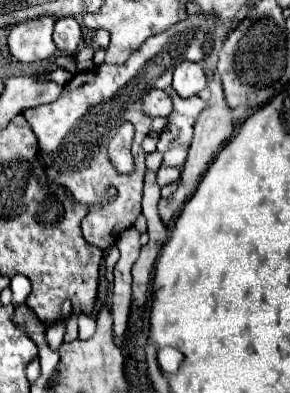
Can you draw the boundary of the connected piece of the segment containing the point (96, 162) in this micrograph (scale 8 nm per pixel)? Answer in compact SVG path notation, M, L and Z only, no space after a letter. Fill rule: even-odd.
M188 16L184 22L180 22L180 26L172 26L172 30L148 38L148 42L144 42L144 46L136 50L136 54L132 54L124 66L100 64L92 70L76 72L72 80L64 84L64 90L56 102L22 110L22 116L36 134L48 182L64 186L76 202L88 206L88 214L80 224L86 242L108 250L116 240L112 236L118 236L122 230L132 226L136 216L142 212L140 202L146 170L142 140L148 136L152 126L152 118L142 112L142 98L146 92L150 88L168 88L172 82L172 72L180 62L204 60L202 44L206 34L214 34L214 44L220 44L236 22L238 18L224 24L224 30L214 30L216 24L212 18ZM122 122L132 122L136 128L132 144L136 170L132 174L118 174L108 158L108 140ZM106 184L118 188L114 198L106 196Z

